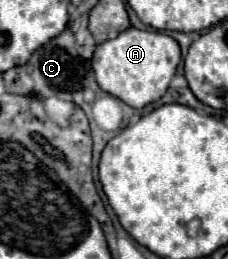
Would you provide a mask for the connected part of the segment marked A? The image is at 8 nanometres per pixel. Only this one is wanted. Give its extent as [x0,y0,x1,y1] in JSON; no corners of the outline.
[91,27,181,109]

